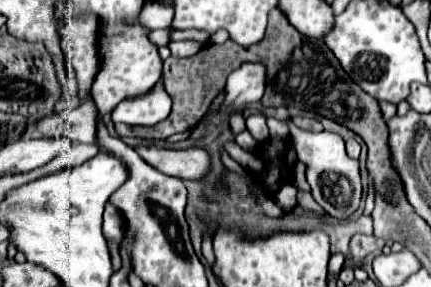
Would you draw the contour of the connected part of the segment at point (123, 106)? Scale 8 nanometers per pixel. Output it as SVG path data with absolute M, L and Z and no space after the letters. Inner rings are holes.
M160 77L156 86L132 100L122 100L114 110L112 110L112 122L124 122L130 126L154 126L162 122L170 114L172 100L168 92L164 90L163 78Z

